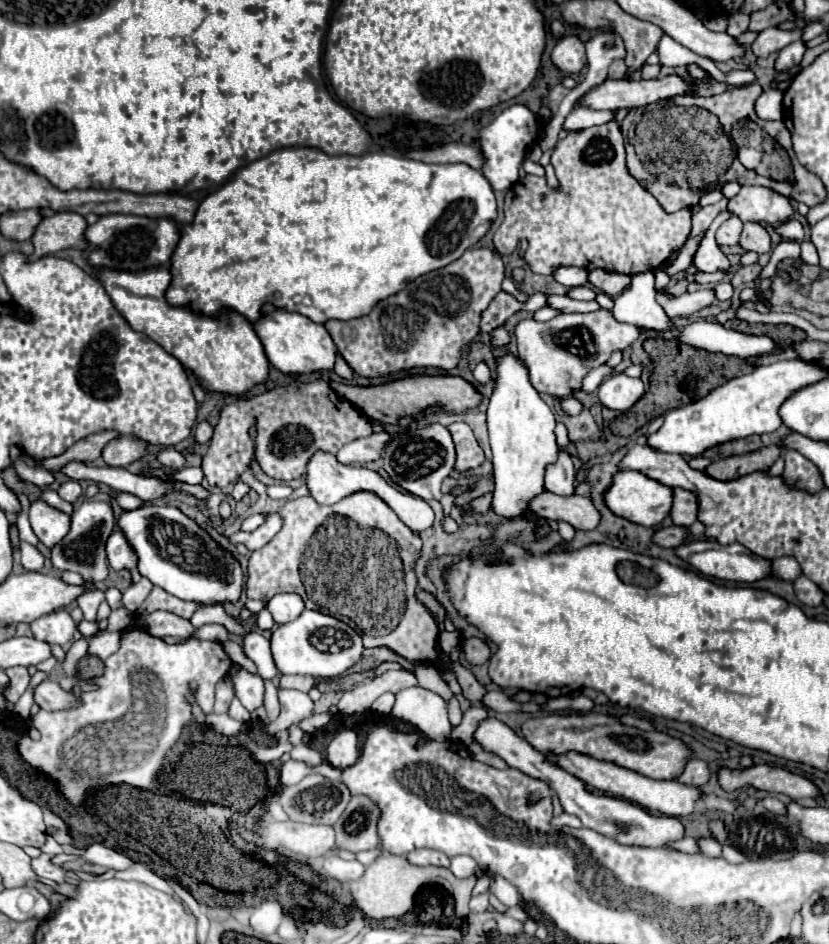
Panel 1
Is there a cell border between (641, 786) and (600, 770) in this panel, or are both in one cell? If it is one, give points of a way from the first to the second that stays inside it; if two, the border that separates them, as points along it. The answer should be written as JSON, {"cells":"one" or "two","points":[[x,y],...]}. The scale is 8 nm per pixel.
{"cells":"one","points":[[620,775]]}

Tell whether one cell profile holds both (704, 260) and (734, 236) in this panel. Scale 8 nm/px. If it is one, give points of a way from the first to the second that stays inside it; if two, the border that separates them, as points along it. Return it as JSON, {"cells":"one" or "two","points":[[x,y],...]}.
{"cells":"two","points":[[721,247],[716,242],[715,239],[716,230],[718,230],[718,228],[724,222],[726,222],[726,220],[728,220],[730,216],[735,215]]}

